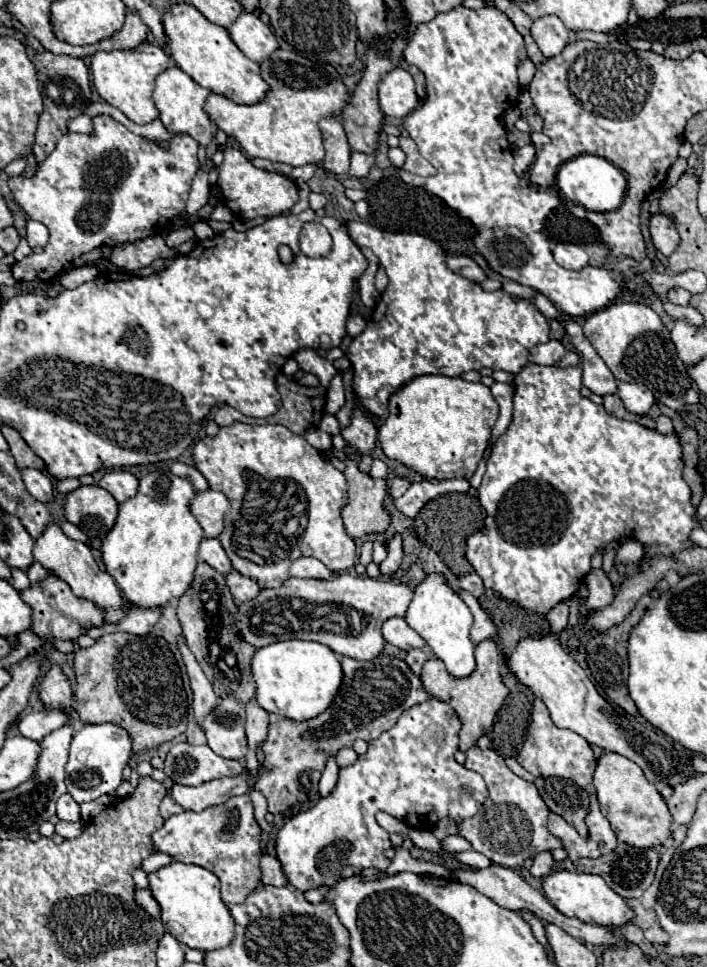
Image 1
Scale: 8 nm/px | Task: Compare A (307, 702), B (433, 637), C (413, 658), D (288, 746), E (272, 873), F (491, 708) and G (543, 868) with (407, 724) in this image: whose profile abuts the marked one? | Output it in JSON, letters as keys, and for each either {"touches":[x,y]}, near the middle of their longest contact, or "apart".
{"A":"apart","B":"apart","C":"apart","D":{"touches":[393,724]},"E":{"touches":[282,870]},"F":{"touches":[455,715]},"G":"apart"}

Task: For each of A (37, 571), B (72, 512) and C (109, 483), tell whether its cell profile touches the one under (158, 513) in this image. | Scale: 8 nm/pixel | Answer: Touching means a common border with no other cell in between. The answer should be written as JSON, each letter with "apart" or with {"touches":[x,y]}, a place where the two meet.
{"A":"apart","B":{"touches":[113,524]},"C":{"touches":[133,496]}}

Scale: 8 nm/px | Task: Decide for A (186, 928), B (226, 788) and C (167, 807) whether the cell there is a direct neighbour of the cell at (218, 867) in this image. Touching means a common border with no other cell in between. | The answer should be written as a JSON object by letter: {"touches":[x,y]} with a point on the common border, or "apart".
{"A":{"touches":[211,873]},"B":{"touches":[215,805]},"C":{"touches":[173,815]}}

